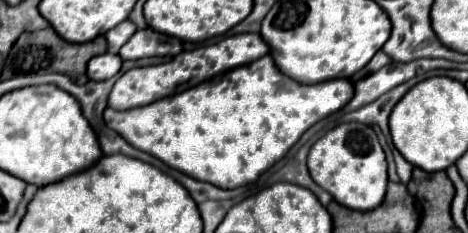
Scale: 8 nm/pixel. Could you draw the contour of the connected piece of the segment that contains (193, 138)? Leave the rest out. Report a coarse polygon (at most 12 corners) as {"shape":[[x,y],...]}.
{"shape":[[266,55],[104,121],[220,189],[352,99]]}

